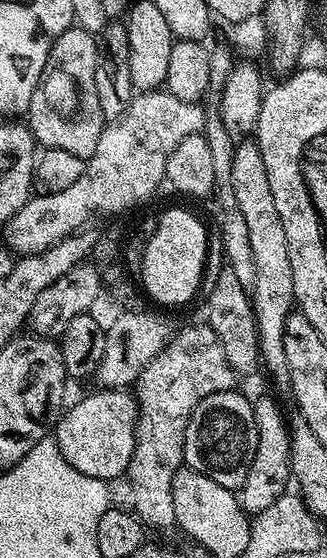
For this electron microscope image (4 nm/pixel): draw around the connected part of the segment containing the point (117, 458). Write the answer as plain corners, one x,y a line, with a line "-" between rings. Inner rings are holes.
102,387
91,397
78,401
58,421
58,426
53,426
52,437
57,441
64,459
76,467
84,475
93,477
96,481
113,482
113,477
118,477
127,472
130,460
134,454
134,427
138,424
138,403
134,400
133,392
121,393
118,387

